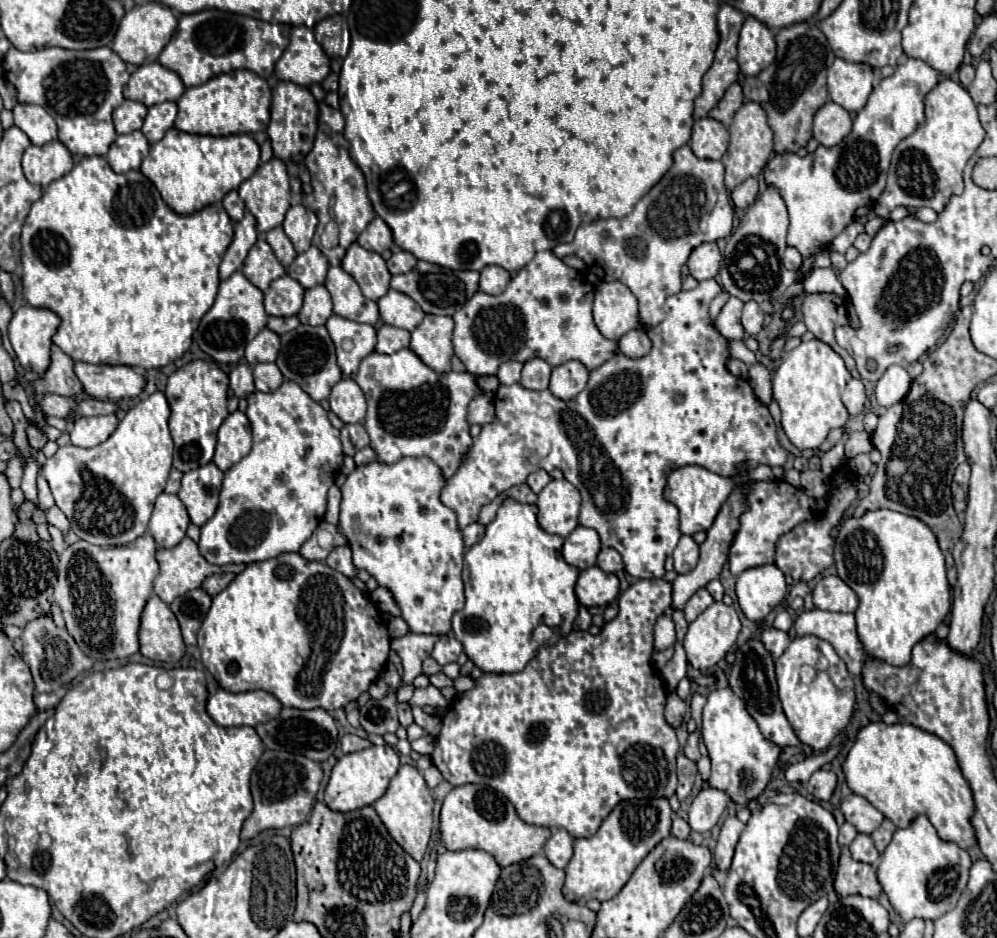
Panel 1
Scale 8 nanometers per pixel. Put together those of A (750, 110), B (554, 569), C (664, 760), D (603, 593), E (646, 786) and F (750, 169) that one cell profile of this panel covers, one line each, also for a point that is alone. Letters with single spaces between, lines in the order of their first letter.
A F
B
C E
D

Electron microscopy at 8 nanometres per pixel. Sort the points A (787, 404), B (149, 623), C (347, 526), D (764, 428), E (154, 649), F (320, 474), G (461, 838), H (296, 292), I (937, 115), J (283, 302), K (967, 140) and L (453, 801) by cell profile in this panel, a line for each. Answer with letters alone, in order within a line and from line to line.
A
B E
C
D
F
G L
H J
I K

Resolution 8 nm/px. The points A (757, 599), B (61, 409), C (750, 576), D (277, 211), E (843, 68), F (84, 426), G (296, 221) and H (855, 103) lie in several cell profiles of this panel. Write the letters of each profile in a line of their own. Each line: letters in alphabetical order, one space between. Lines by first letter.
A C
B
D
E H
F
G

